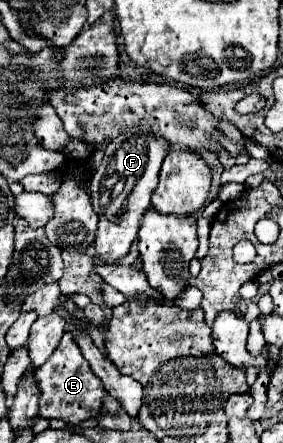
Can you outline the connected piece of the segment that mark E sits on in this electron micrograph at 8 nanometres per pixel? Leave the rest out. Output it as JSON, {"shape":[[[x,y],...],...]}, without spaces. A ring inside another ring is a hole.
{"shape":[[[66,332],[56,348],[56,352],[48,358],[48,362],[44,362],[44,366],[40,366],[36,370],[36,380],[42,392],[40,398],[40,418],[60,418],[70,422],[72,426],[76,426],[82,420],[94,418],[100,412],[102,406],[102,398],[106,394],[106,390],[102,388],[102,382],[98,376],[92,374],[88,362],[84,360],[80,346],[76,344],[74,336],[70,332]]]}

